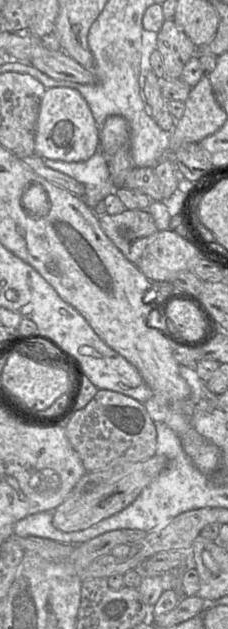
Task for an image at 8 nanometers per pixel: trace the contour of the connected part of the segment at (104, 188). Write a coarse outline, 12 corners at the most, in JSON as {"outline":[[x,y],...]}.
{"outline":[[101,151],[82,162],[44,159],[85,187],[83,201],[94,209],[115,192]]}

